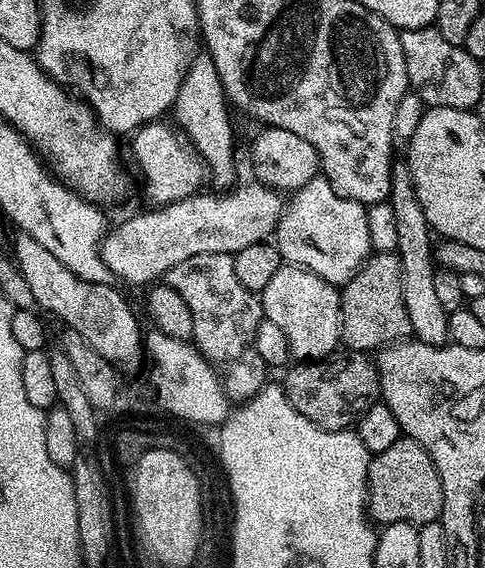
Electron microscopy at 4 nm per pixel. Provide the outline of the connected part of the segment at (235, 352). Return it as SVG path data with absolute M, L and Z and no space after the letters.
M195 254L195 258L186 258L184 262L171 266L163 282L186 300L191 310L191 319L195 321L192 343L197 345L203 358L207 358L207 362L216 368L217 375L221 377L221 385L225 387L225 393L229 395L230 401L244 402L252 399L253 395L267 383L265 377L267 369L263 358L259 358L257 349L257 331L263 319L261 297L247 290L247 286L239 282L239 278L235 275L233 257L227 254Z

